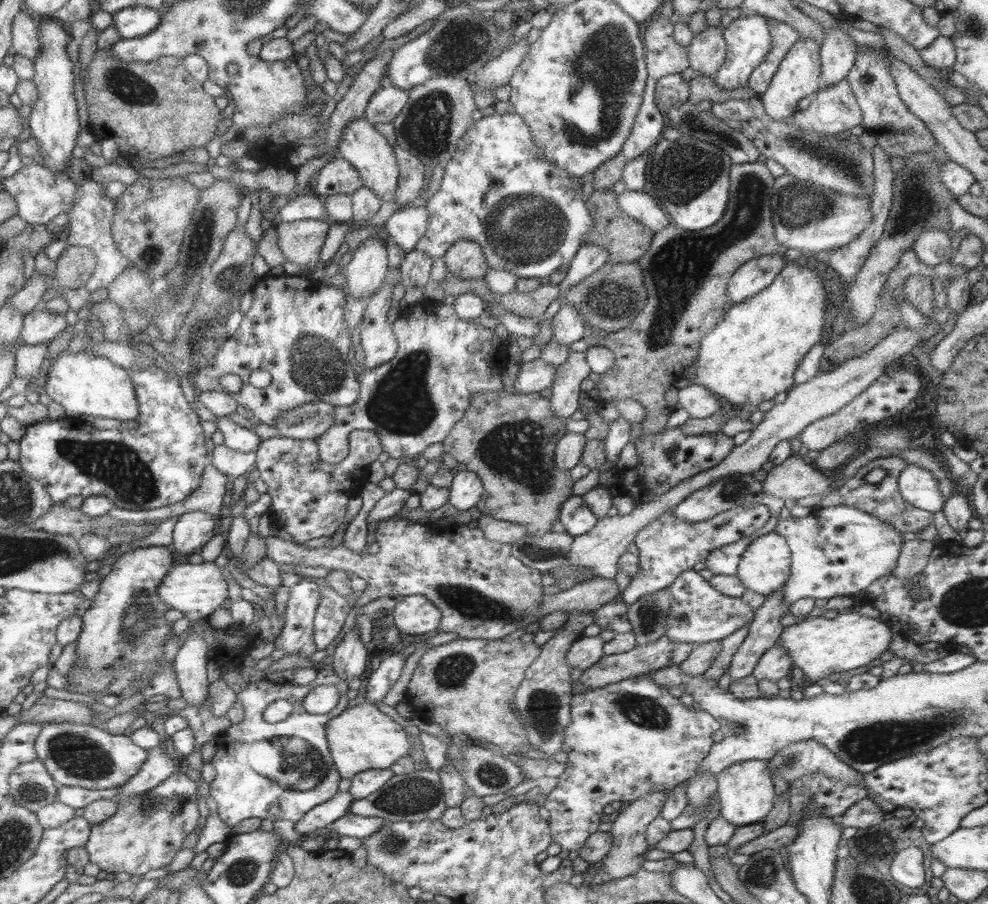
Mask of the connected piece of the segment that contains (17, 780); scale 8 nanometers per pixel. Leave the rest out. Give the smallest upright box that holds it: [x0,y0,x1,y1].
[9,761,57,813]

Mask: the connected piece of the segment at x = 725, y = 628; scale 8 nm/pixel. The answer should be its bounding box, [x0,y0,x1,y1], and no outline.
[664,569,754,646]

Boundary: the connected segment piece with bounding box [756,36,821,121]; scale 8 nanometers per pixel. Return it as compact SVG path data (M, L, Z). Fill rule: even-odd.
M799 36L790 46L784 58L781 59L777 71L773 74L773 78L768 84L768 87L758 93L756 98L762 102L763 112L770 119L776 121L791 118L791 116L799 110L797 102L804 96L812 96L812 94L821 87L819 78L821 71L819 53L820 44L809 37Z

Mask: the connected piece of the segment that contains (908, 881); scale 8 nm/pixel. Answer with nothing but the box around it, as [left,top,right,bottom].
[890,847,923,888]

